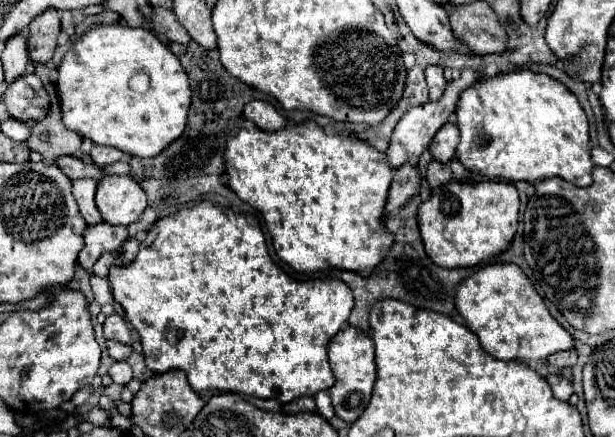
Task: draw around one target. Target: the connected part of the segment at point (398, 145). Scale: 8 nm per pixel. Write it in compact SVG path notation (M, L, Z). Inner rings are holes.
M465 69L465 71L461 73L459 79L451 81L451 83L447 85L445 93L443 93L443 97L441 97L439 101L435 101L435 103L429 101L429 103L425 103L425 105L411 107L411 109L403 115L403 119L399 119L399 123L397 123L397 127L395 127L395 131L393 131L393 137L391 137L389 149L385 151L385 157L387 157L387 163L391 165L391 169L397 169L397 167L401 167L403 163L409 163L409 161L415 163L415 161L419 159L419 155L421 155L421 153L427 149L427 145L431 143L433 135L435 135L435 133L447 123L447 117L455 111L455 105L457 105L459 93L461 93L465 87L473 85L473 83L479 79L479 73L481 73L481 71Z

